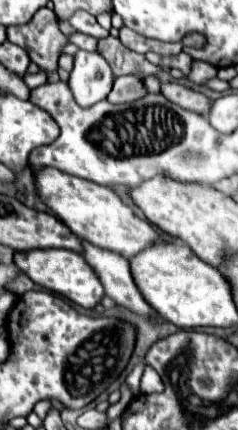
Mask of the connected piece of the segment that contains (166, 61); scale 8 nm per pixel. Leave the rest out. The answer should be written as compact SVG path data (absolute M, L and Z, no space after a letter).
M148 52L146 58L156 64L156 66L162 66L162 68L178 68L182 70L184 74L188 74L190 70L190 64L192 64L192 58L186 54L186 52L180 52L176 56L160 56L156 52Z

